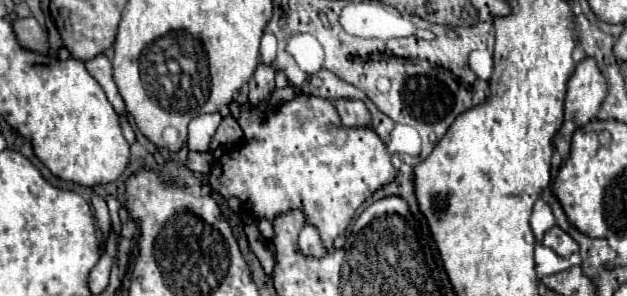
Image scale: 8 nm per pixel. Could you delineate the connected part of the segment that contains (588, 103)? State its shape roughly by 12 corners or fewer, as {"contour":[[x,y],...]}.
{"contour":[[584,57],[568,81],[554,147],[568,157],[572,133],[596,117],[608,79]]}

